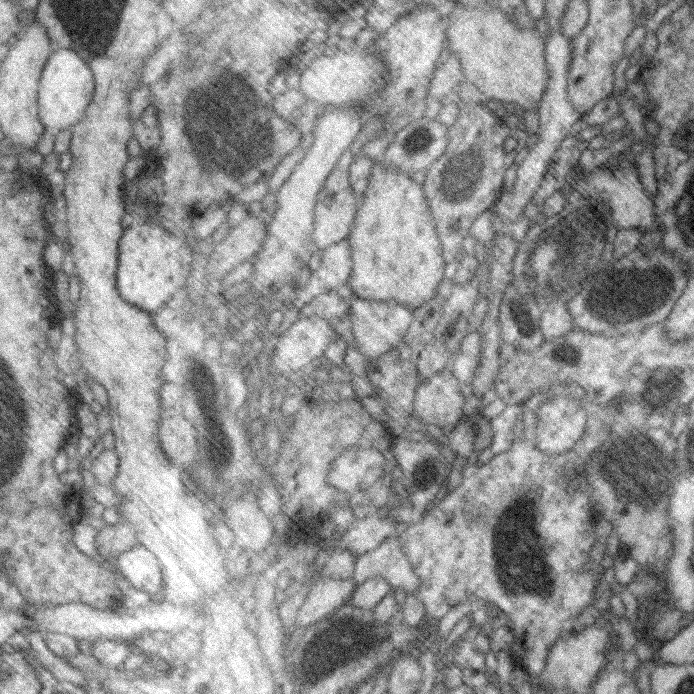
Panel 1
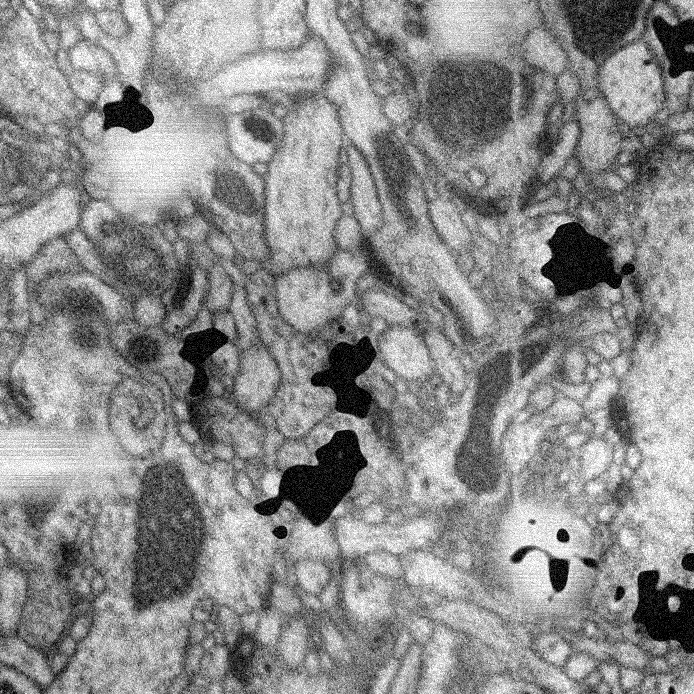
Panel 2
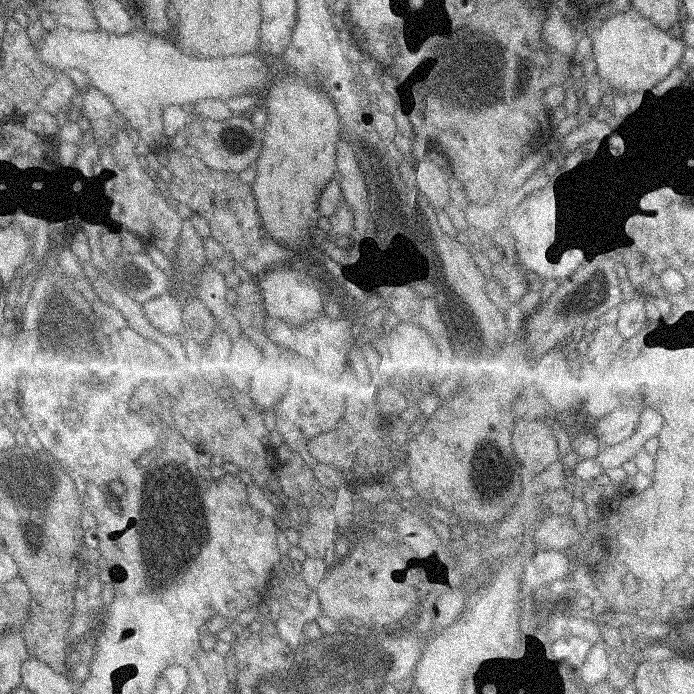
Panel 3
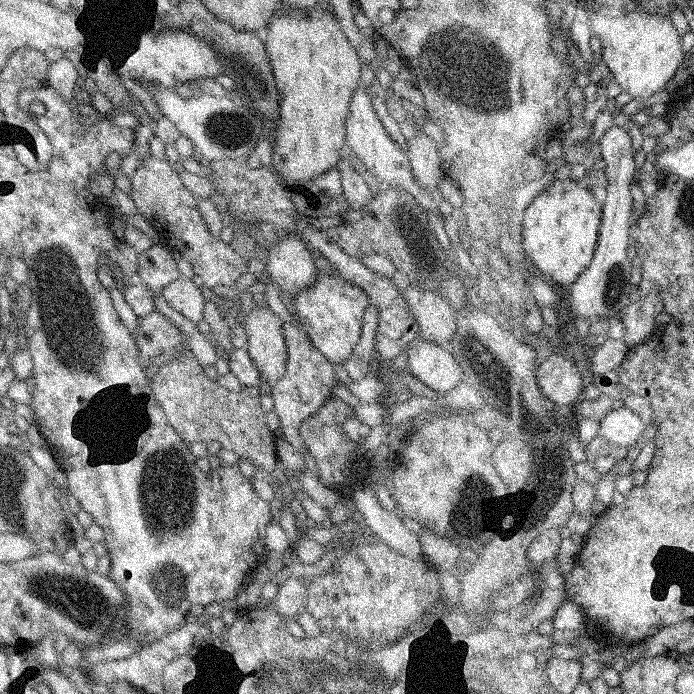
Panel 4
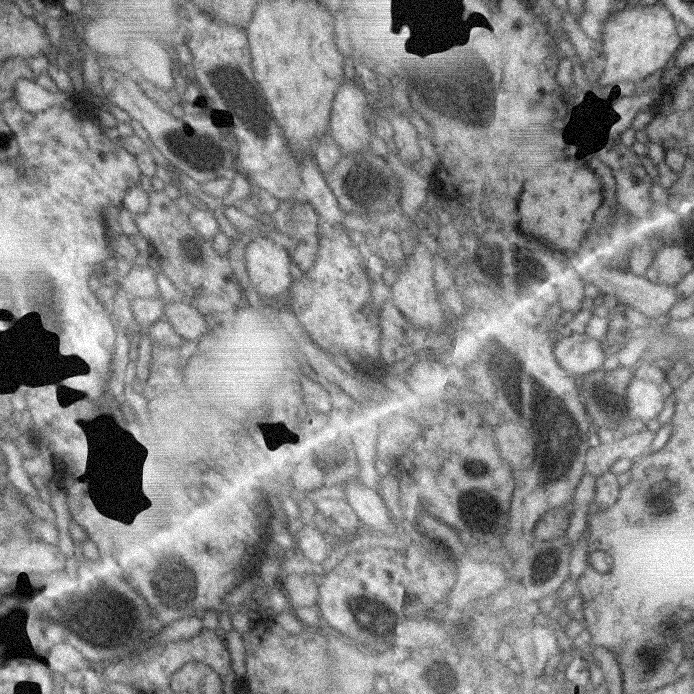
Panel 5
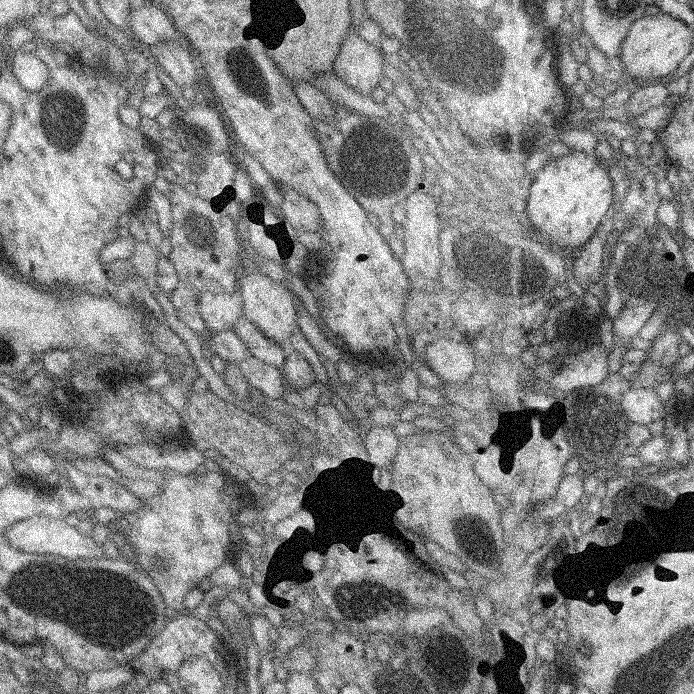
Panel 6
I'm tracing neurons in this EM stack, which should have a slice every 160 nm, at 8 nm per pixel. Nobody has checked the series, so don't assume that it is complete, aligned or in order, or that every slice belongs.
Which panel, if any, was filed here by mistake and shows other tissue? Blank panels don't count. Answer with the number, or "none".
none

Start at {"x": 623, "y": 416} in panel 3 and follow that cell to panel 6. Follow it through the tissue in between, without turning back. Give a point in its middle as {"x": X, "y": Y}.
{"x": 644, "y": 408}

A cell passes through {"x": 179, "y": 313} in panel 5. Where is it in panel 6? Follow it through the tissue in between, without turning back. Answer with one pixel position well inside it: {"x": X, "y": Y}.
{"x": 220, "y": 312}

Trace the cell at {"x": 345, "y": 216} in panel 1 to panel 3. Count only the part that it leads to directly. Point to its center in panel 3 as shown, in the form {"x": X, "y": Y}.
{"x": 354, "y": 192}

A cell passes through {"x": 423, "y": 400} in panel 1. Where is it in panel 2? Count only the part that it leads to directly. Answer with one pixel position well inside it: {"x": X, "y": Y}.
{"x": 257, "y": 378}

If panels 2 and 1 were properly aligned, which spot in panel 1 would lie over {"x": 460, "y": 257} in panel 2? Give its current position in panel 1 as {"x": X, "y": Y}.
{"x": 233, "y": 257}

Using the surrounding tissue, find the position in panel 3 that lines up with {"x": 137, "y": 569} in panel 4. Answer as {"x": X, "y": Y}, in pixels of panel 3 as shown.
{"x": 143, "y": 582}

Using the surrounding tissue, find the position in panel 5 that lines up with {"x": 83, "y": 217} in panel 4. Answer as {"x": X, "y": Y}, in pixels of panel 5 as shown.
{"x": 72, "y": 236}

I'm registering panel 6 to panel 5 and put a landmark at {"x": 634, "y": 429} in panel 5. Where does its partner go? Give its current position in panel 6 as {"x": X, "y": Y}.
{"x": 623, "y": 448}

